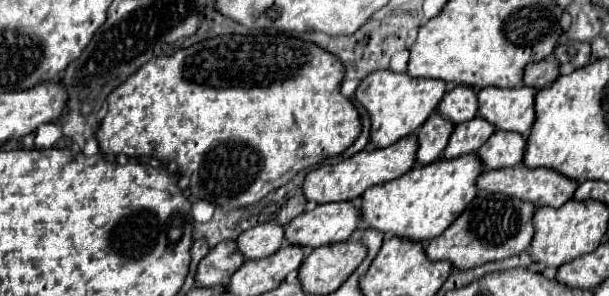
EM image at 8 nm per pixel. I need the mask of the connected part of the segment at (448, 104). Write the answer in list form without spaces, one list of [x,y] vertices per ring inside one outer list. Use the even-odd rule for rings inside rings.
[[[470,86],[452,88],[450,92],[444,94],[440,104],[436,106],[436,112],[454,124],[472,120],[476,116],[476,110],[478,110],[478,100],[476,92]]]

